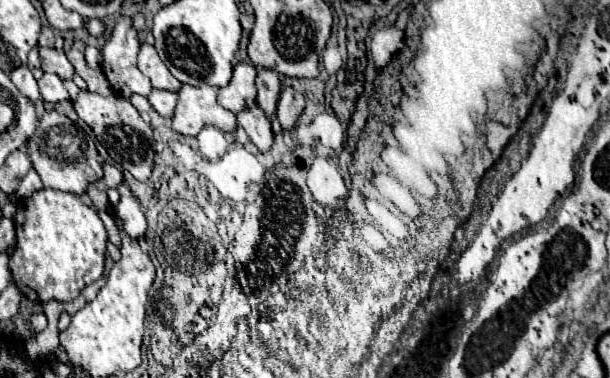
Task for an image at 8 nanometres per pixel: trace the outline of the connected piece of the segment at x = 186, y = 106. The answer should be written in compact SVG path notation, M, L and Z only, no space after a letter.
M182 86L178 92L178 106L172 116L172 128L180 134L196 136L204 126L216 126L222 132L234 132L238 128L234 112L222 108L216 102L216 88Z

